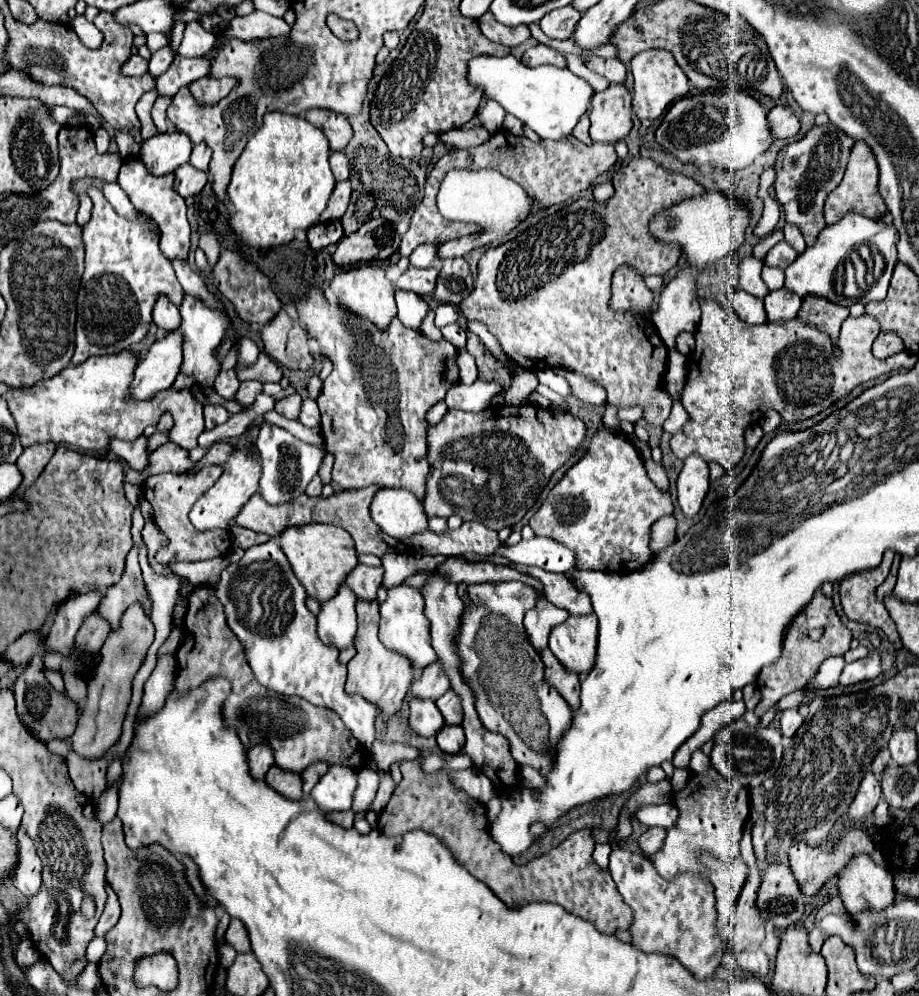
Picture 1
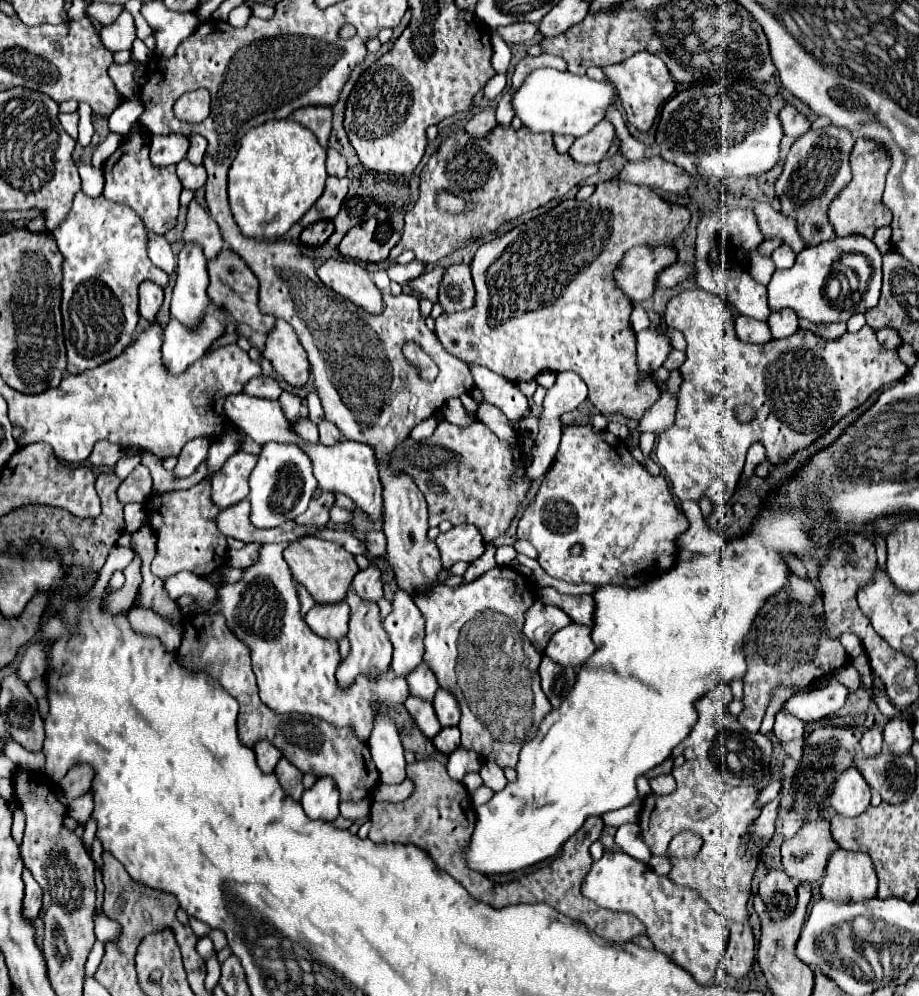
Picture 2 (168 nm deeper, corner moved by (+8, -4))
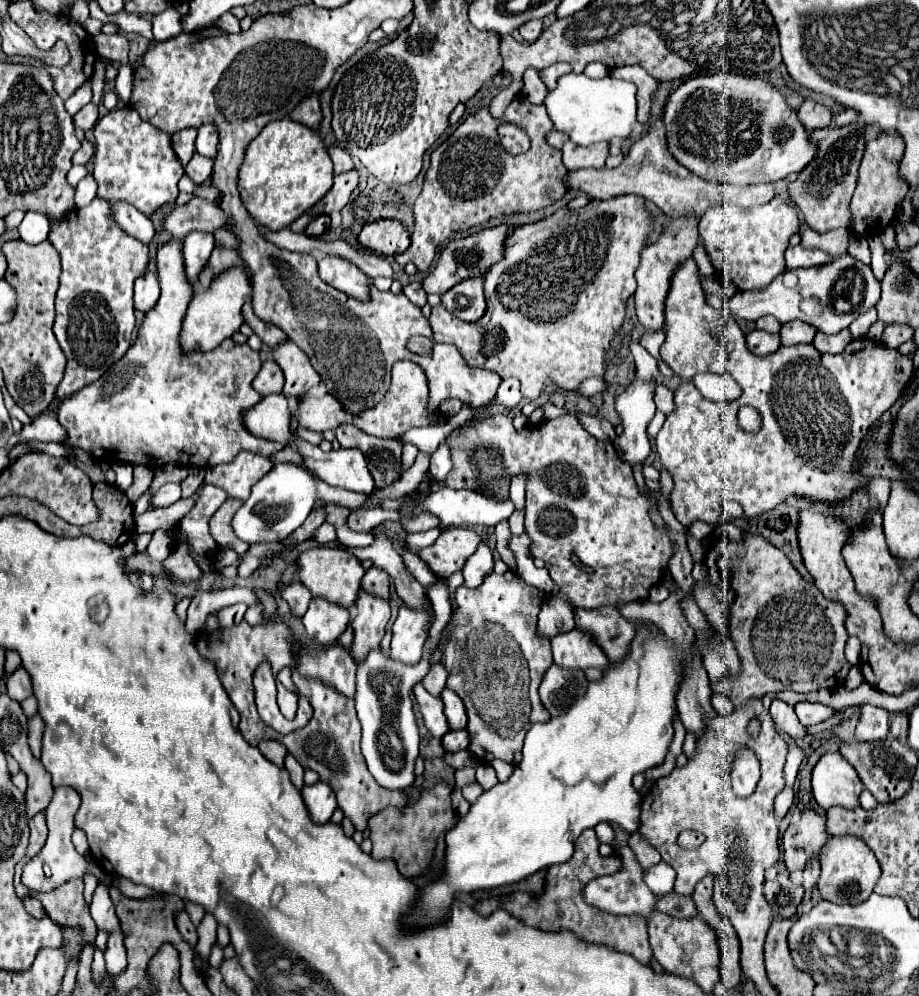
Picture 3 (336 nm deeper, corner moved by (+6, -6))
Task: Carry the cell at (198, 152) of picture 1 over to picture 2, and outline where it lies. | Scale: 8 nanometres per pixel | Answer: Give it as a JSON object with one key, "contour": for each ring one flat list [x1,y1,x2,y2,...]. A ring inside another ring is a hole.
{"contour":[[194,135,194,137,190,139,190,149,188,149,186,159,188,159,192,165,202,165,204,151,206,151,206,139,200,137,200,135]]}

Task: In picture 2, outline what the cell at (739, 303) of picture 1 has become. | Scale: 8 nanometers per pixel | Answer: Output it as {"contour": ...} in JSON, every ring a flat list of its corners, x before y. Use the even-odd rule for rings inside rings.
{"contour":[[738,315,734,319,734,327,736,327,738,337,742,341,748,341,748,343,764,343,764,341,770,341,772,339,766,321,756,321,752,317]]}

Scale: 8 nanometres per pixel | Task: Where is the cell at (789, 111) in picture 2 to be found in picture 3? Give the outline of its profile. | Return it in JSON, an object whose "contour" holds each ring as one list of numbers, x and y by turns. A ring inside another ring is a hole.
{"contour":[[812,99,804,101,802,107,798,109,798,117,802,119,804,127,808,131,814,131,814,129,820,129,820,127,828,127,834,119,832,111,820,103,814,103]]}

